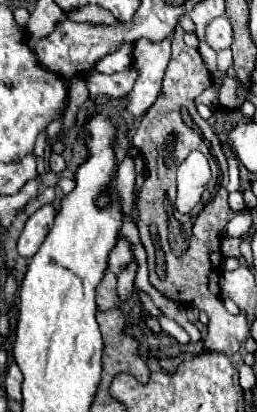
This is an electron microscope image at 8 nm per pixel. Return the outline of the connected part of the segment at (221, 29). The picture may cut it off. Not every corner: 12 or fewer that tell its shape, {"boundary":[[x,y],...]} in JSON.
{"boundary":[[227,16],[207,24],[205,40],[213,50],[231,46]]}

